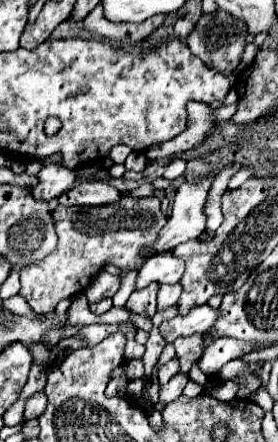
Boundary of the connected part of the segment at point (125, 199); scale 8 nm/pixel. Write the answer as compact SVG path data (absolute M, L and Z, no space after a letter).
M121 195L113 205L99 205L93 209L69 209L59 205L53 211L53 219L59 235L57 249L43 261L21 269L19 295L23 295L31 309L41 315L53 313L61 299L83 293L93 283L93 277L109 263L119 269L141 269L147 259L145 255L149 255L149 249L157 243L159 231L167 223L155 195L141 199Z

